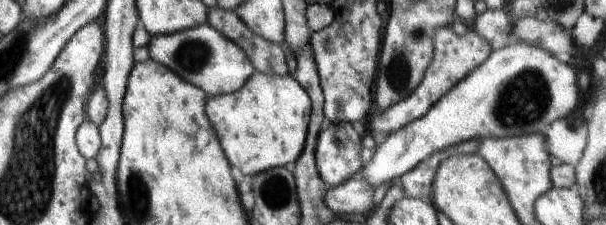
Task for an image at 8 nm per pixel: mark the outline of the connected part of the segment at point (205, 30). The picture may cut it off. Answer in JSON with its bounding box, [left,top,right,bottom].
[147,23,255,97]

